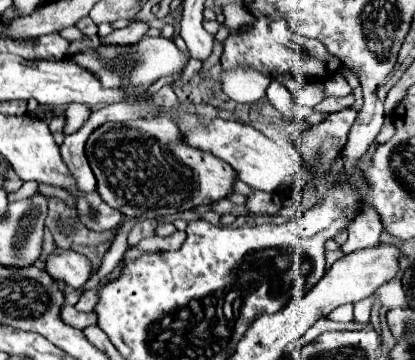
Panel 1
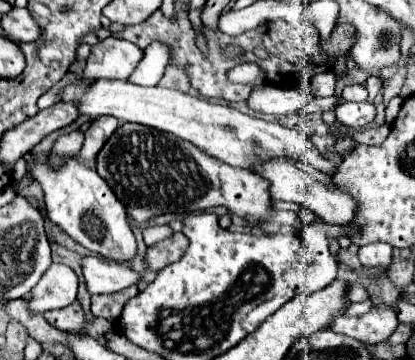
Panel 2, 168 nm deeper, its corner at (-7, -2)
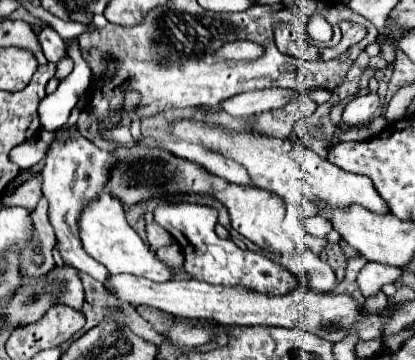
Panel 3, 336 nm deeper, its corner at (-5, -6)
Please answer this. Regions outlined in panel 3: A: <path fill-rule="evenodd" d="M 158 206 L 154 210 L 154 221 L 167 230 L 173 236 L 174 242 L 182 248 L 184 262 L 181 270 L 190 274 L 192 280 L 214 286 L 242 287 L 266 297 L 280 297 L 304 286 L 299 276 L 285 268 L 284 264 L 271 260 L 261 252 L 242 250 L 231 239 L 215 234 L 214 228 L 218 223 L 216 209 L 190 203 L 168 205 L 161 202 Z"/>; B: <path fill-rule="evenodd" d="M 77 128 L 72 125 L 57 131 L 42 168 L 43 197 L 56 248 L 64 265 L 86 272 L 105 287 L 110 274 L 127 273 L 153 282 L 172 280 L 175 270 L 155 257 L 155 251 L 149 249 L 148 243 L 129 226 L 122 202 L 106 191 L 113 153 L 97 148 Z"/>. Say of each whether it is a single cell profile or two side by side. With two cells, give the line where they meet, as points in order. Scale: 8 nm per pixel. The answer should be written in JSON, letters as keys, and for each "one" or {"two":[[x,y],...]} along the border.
{"A":"one","B":{"two":[[105,189],[81,207],[77,215],[76,229],[81,248],[110,273]]}}

